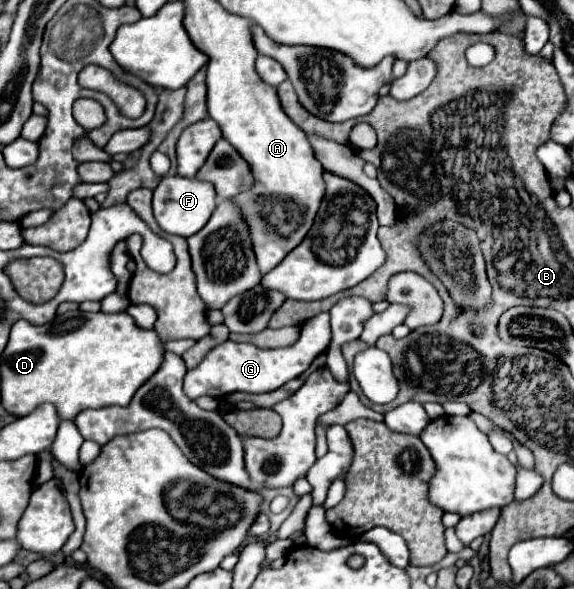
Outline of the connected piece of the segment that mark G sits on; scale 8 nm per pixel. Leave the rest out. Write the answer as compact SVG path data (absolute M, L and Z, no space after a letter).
M329 313L315 315L301 327L301 337L295 345L281 347L281 349L259 349L251 343L235 343L225 341L217 347L213 347L207 357L201 361L199 367L193 371L187 371L185 375L185 393L191 399L197 399L201 395L211 395L217 399L223 399L223 395L233 391L247 391L247 393L269 393L285 385L287 381L299 377L313 359L327 351L331 343L331 325L329 325Z

